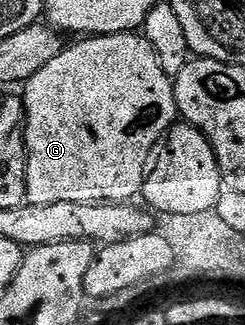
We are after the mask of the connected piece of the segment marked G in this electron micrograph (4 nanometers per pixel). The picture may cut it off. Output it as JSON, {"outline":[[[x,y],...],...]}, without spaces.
{"outline":[[[122,33],[119,35],[95,35],[82,38],[74,47],[66,46],[55,57],[55,61],[47,61],[35,77],[31,77],[23,85],[25,100],[25,190],[26,200],[35,205],[55,205],[58,201],[75,201],[76,203],[129,203],[142,194],[145,177],[151,166],[151,156],[155,148],[164,140],[165,132],[178,122],[177,102],[173,92],[173,79],[159,65],[159,57],[155,57],[155,49],[146,41],[141,33]]]}

